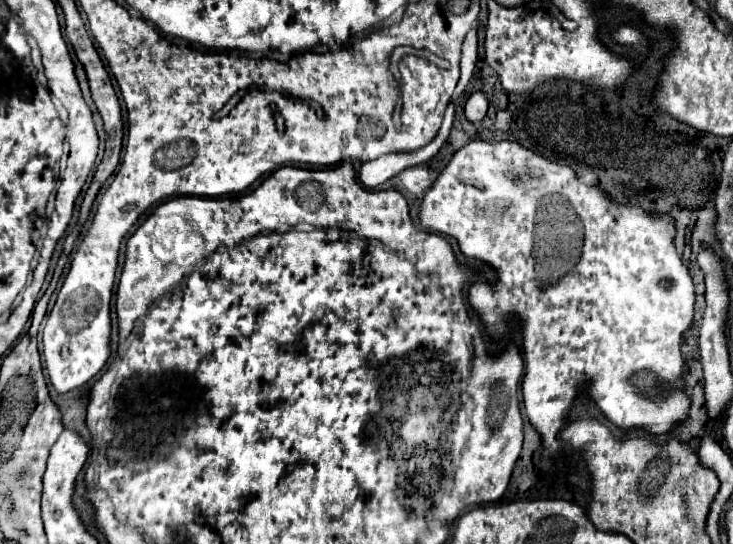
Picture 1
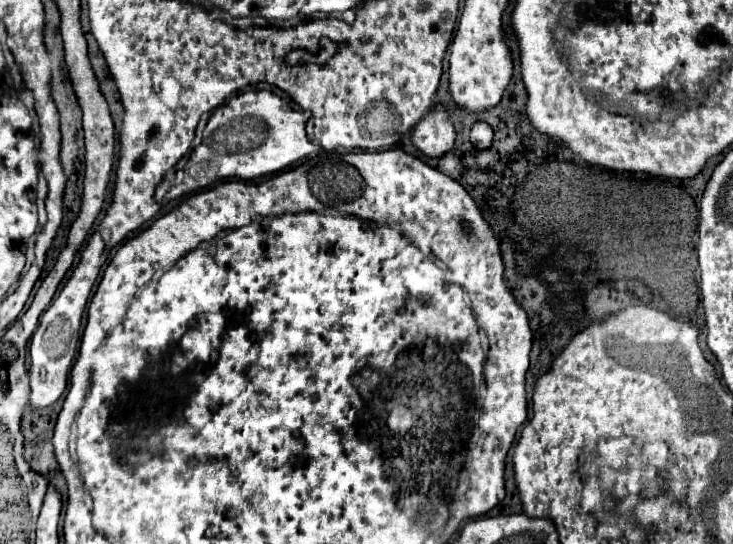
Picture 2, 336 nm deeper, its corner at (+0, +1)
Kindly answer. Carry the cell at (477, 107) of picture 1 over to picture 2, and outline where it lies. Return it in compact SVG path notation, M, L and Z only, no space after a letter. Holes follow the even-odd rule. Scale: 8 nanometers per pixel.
M475 122L471 128L471 144L475 150L487 150L493 144L493 130L487 122Z

